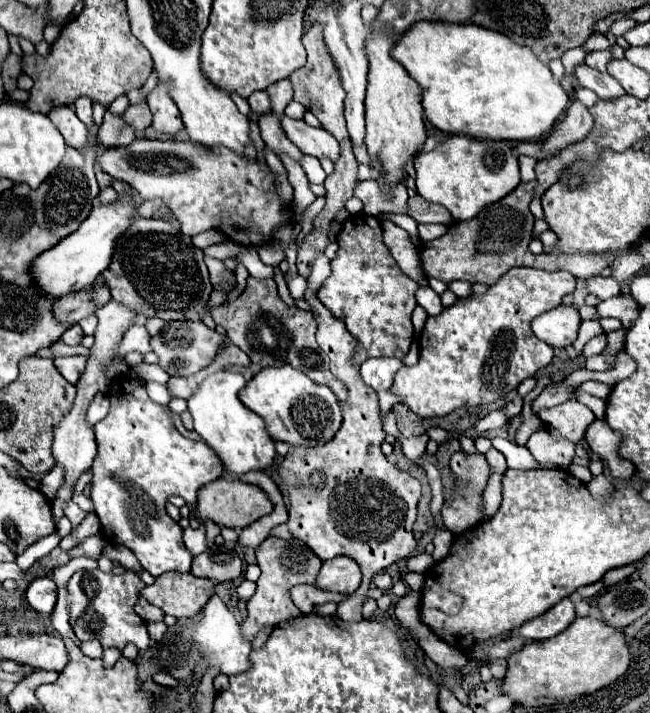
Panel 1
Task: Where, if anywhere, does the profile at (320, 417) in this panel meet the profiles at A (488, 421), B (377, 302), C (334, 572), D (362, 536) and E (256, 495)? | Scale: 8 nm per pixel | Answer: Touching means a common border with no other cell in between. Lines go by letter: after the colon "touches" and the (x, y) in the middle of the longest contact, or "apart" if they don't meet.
A: apart
B: apart
C: apart
D: touches (323, 443)
E: apart

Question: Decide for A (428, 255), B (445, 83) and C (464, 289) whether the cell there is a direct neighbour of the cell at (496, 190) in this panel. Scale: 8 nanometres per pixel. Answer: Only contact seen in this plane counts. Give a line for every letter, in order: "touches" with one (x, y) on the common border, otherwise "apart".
A: touches (488, 205)
B: touches (466, 135)
C: apart

